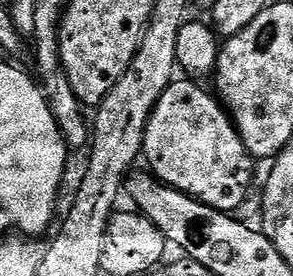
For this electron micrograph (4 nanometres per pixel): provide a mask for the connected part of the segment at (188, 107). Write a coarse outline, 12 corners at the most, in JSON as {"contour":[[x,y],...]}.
{"contour":[[176,79],[142,156],[164,185],[223,213],[257,161],[220,98]]}

